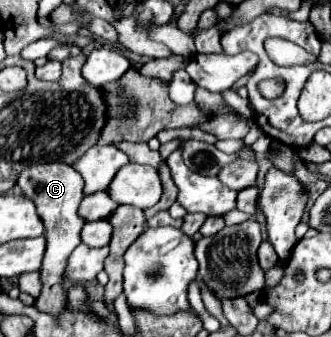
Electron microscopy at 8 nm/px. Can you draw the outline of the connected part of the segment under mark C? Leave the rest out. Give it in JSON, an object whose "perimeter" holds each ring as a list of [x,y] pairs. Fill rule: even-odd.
{"perimeter":[[[45,162],[23,170],[17,184],[21,192],[37,204],[39,218],[43,220],[47,230],[45,232],[47,250],[41,266],[43,290],[41,296],[37,298],[37,310],[55,316],[61,314],[65,308],[65,294],[61,284],[63,284],[63,270],[67,266],[67,258],[81,244],[81,228],[85,224],[83,218],[79,218],[79,202],[83,200],[83,178],[73,166],[65,162]]]}

